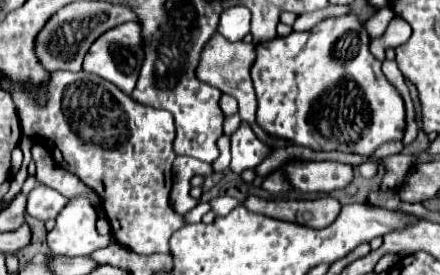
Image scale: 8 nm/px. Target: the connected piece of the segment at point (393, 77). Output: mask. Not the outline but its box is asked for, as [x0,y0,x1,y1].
[383,60,409,100]

